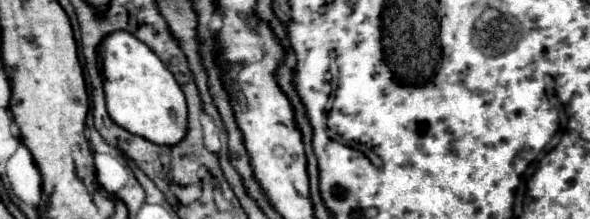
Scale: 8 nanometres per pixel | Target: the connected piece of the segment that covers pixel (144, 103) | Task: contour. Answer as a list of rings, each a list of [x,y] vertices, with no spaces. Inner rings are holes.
[[[112,31],[110,35],[106,35],[106,39],[102,39],[102,43],[98,45],[98,51],[102,59],[102,77],[104,77],[102,87],[104,87],[106,109],[110,119],[114,119],[114,123],[118,123],[122,129],[158,145],[176,145],[178,141],[182,141],[186,135],[186,123],[188,123],[186,99],[174,75],[166,69],[166,65],[140,39],[134,39],[134,35],[130,35],[128,31]]]

